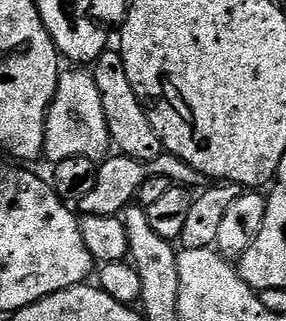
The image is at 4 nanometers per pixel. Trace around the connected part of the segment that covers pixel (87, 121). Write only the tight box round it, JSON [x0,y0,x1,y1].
[43,65,109,164]

